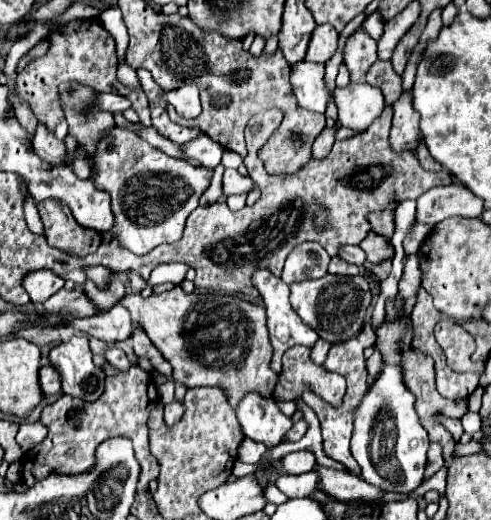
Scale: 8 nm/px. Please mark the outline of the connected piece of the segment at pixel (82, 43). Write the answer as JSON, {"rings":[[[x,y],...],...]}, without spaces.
{"rings":[[[76,19],[68,23],[54,23],[54,27],[48,31],[50,47],[44,55],[34,57],[16,79],[18,93],[30,103],[34,115],[44,123],[50,131],[54,131],[56,125],[64,119],[64,111],[58,97],[58,85],[62,81],[78,81],[84,85],[90,85],[92,89],[100,93],[118,93],[132,101],[134,111],[140,115],[140,121],[144,127],[150,127],[150,107],[148,97],[142,89],[126,89],[118,77],[116,77],[116,43],[114,37],[98,23],[98,19]]]}

